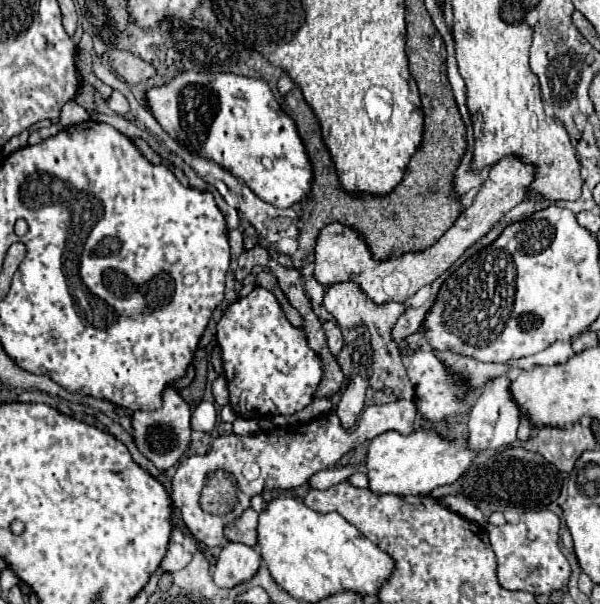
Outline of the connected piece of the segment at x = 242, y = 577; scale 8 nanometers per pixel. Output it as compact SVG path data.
M227 543L215 563L213 579L219 587L235 587L237 583L251 579L259 565L261 555L257 555L255 547L243 543Z

